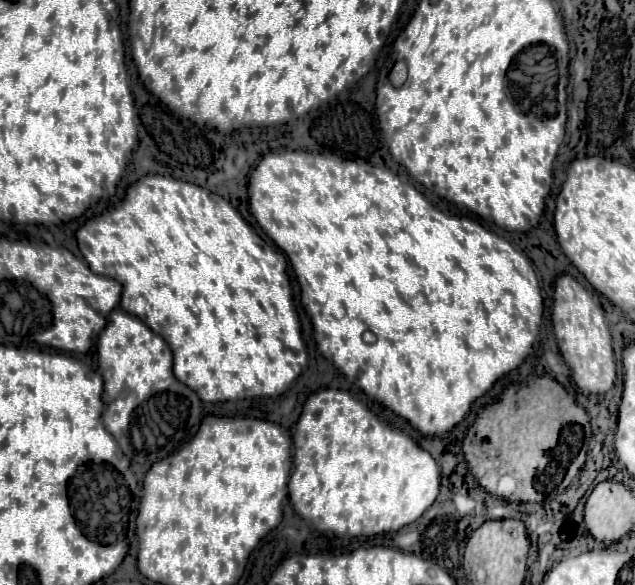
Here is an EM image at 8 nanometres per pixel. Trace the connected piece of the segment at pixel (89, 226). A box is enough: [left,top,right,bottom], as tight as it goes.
[76,174,306,402]

